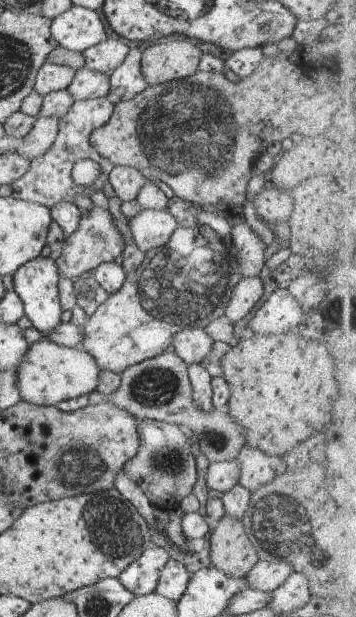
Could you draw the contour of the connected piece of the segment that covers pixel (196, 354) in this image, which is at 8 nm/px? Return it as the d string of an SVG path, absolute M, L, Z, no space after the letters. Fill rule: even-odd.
M184 328L176 333L172 342L178 356L186 362L202 363L202 360L210 354L214 340L202 328Z

